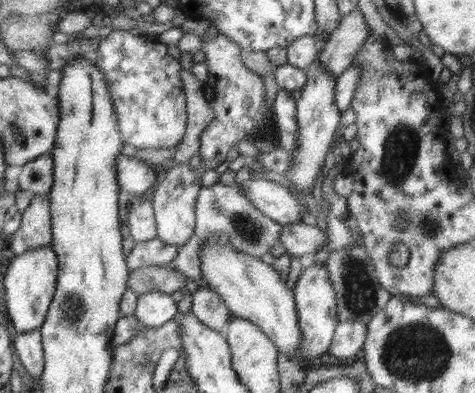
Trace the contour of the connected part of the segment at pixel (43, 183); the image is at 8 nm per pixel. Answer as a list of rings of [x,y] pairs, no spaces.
[[[51,153],[38,156],[27,162],[18,174],[21,190],[30,196],[48,195],[53,185],[53,158]]]

